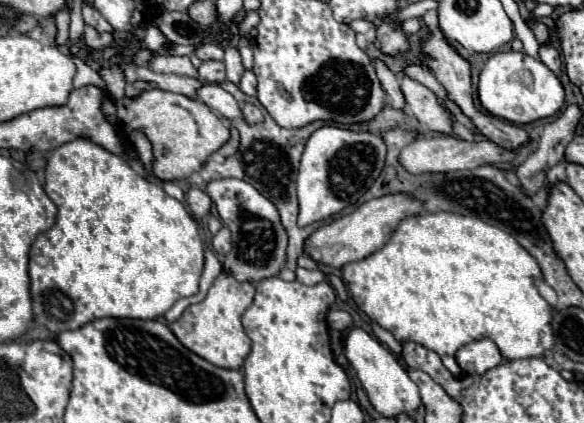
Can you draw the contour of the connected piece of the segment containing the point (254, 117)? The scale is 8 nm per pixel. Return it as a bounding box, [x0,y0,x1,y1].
[243,105,263,125]

